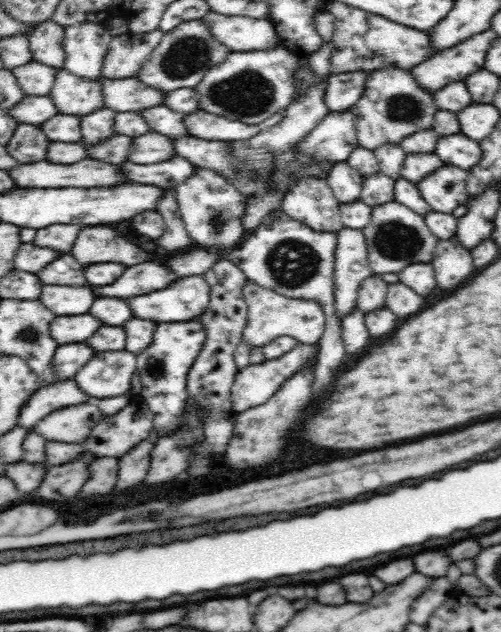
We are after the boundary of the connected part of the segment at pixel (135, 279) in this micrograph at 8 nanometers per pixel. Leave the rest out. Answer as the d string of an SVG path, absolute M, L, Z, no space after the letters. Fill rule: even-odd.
M141 263L135 267L125 269L125 273L111 285L107 287L91 287L97 297L107 295L107 297L135 297L135 295L145 295L149 291L165 289L169 283L177 281L178 277L173 275L167 266L155 265L155 263Z

